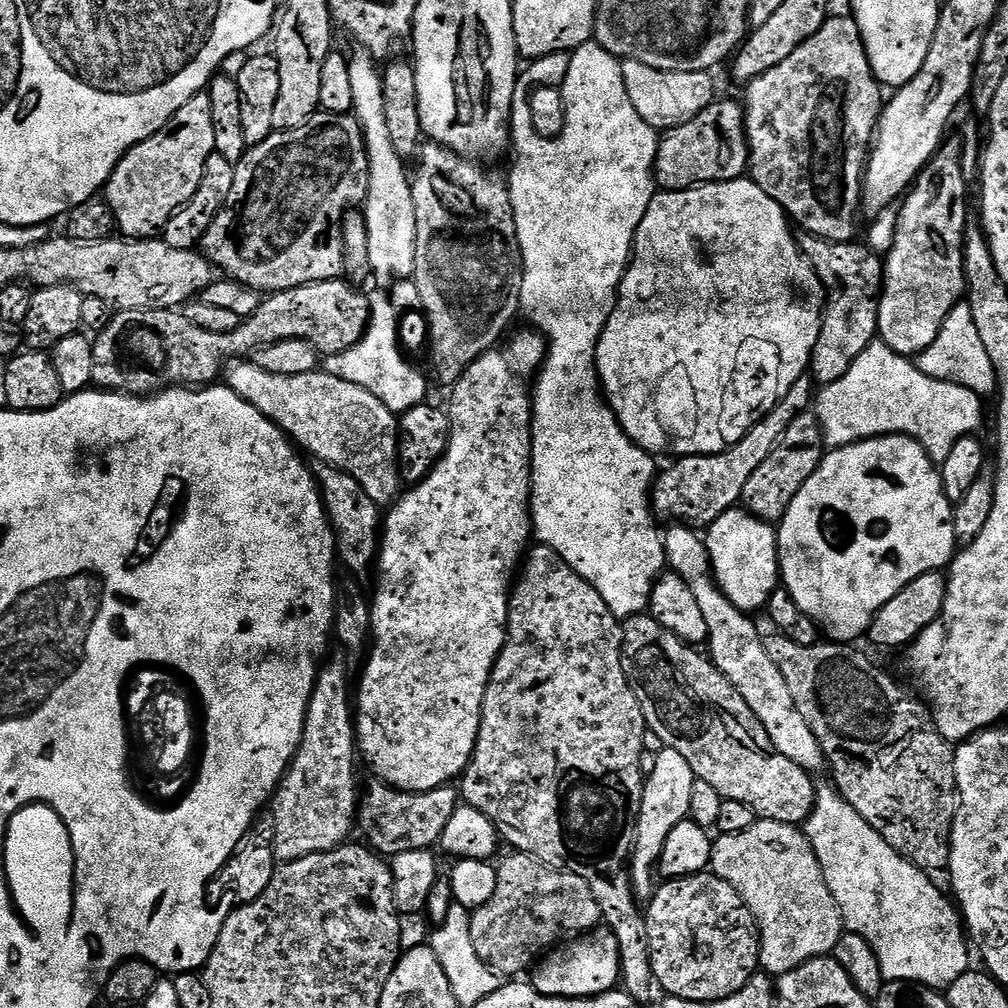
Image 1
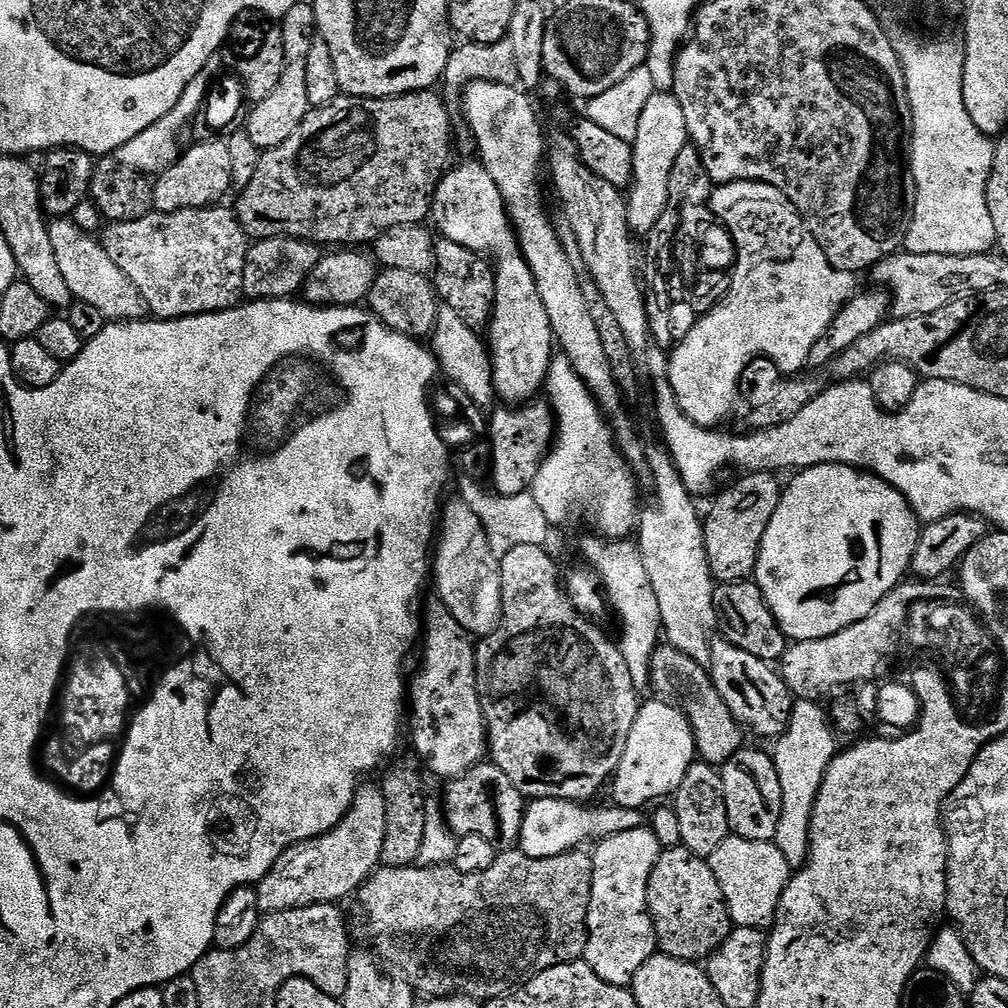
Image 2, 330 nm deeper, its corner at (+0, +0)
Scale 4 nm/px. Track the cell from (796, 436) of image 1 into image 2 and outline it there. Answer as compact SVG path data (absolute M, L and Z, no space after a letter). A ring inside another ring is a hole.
M768 470L741 475L741 480L730 485L703 517L706 558L716 584L737 584L755 573L766 526L770 526L782 495L782 484L772 476Z

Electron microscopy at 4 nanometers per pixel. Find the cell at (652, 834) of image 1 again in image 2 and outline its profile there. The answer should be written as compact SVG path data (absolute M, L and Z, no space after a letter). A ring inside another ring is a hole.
M648 826L603 837L596 846L596 852L591 853L594 878L590 890L588 941L583 961L592 967L594 974L598 974L598 978L602 978L619 988L628 988L638 966L642 966L642 962L646 962L646 958L656 955L658 951L652 915L648 912L648 883L662 849L658 838Z

